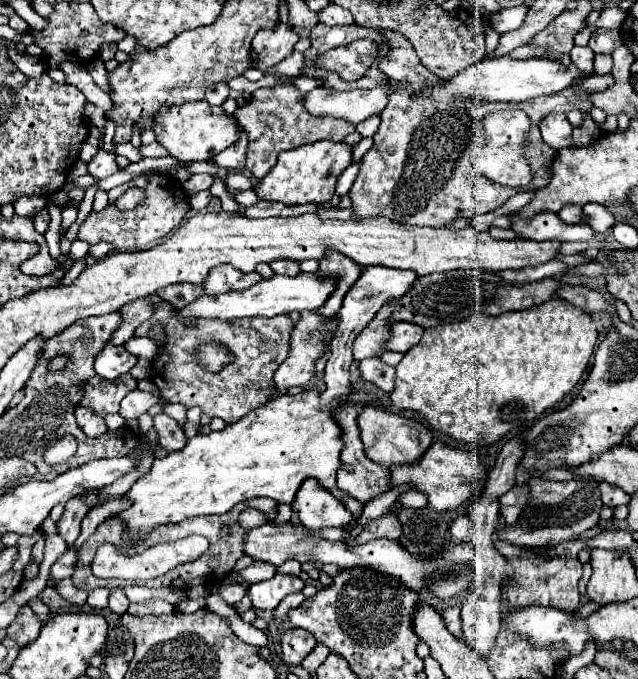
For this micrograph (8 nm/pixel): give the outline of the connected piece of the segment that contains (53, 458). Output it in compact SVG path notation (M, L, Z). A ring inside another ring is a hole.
M64 435L48 447L48 451L44 453L44 461L46 463L64 463L76 453L76 449L78 449L78 441L70 435Z

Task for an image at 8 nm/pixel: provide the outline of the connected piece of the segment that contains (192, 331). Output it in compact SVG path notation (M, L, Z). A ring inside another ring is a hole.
M160 305L156 313L150 319L144 321L134 332L134 337L150 337L152 327L162 327L164 329L164 341L158 345L156 357L152 359L152 371L150 371L150 381L160 389L160 397L164 397L170 403L180 403L186 409L190 407L200 407L202 413L210 417L220 417L226 423L234 423L240 417L244 417L248 411L264 405L274 393L274 383L272 377L278 369L278 365L288 357L290 353L290 337L294 329L294 321L288 315L278 315L278 317L250 317L250 319L238 319L238 321L198 321L196 327L190 327L184 319L178 319L172 311L171 305ZM204 343L222 343L226 349L232 349L234 361L228 363L224 369L218 373L210 373L204 369L204 365L198 359L198 351Z

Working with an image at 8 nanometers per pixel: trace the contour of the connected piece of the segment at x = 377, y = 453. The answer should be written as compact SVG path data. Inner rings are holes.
M370 405L364 407L362 413L358 415L358 427L360 427L360 437L364 443L366 455L372 461L380 463L382 467L398 465L398 463L414 463L432 445L430 429L426 429L422 423L402 415L394 415L378 407L370 407Z

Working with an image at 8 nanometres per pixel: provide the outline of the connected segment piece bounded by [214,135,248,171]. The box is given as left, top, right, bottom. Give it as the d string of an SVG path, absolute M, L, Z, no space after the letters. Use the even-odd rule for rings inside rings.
M240 135L240 139L234 145L230 145L230 149L224 149L214 157L214 163L220 167L228 167L230 171L242 171L246 149L248 149L248 137Z

